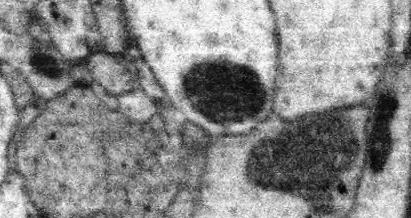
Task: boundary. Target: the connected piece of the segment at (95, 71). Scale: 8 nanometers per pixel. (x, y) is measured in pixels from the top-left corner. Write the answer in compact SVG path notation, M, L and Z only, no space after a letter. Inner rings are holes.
M99 50L91 53L83 64L93 80L117 98L122 93L130 92L137 85L126 64L109 52Z

